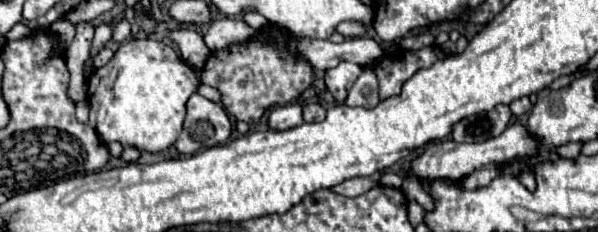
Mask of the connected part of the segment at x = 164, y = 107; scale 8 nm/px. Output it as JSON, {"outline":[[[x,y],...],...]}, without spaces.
{"outline":[[[131,39],[117,49],[115,57],[105,67],[95,69],[87,79],[87,95],[91,105],[89,125],[105,143],[119,141],[121,145],[135,145],[139,151],[163,151],[177,141],[185,119],[187,101],[193,93],[197,93],[197,87],[199,79],[195,77],[193,69],[181,61],[169,45],[153,39]]]}

